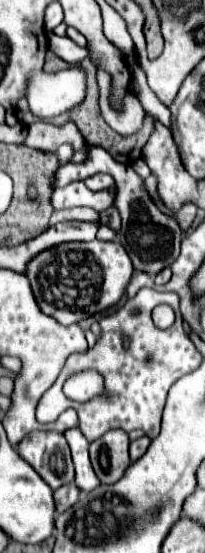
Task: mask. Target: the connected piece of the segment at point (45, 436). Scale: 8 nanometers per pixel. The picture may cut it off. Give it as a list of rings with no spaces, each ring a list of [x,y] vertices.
[[[32,432],[18,444],[18,454],[42,476],[52,488],[60,488],[74,480],[70,448],[60,432]]]

